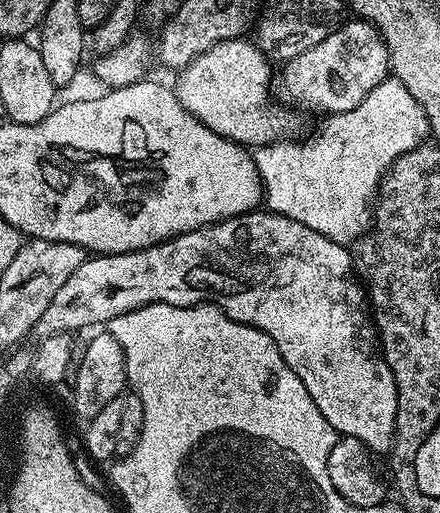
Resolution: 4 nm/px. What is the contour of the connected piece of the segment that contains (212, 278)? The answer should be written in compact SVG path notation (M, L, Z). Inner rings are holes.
M260 212L243 213L198 231L179 233L168 241L138 251L89 256L82 267L62 283L54 299L50 299L50 307L46 307L42 319L38 319L35 336L43 339L59 333L72 335L75 329L95 330L118 319L118 315L147 305L216 305L230 319L246 323L274 339L290 371L302 379L302 387L310 391L310 399L314 399L326 423L330 423L340 437L358 439L373 455L387 454L396 437L396 384L378 348L378 334L365 290L354 272L354 257L349 246L283 213Z

